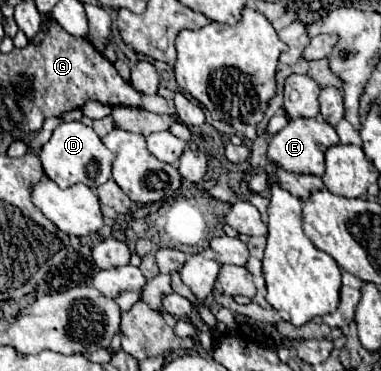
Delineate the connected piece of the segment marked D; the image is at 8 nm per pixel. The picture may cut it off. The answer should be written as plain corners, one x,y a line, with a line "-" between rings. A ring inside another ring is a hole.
71,121
55,127
51,139
41,149
39,159
43,163
47,177
53,179
61,189
71,187
75,183
85,183
87,187
95,189
111,177
111,165
115,161
115,153
111,153
103,145
99,135
91,127
83,125
81,121

